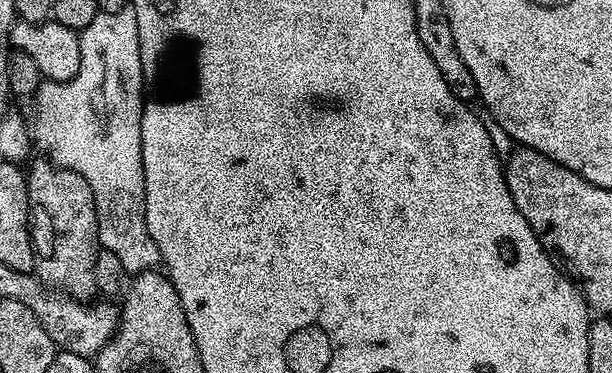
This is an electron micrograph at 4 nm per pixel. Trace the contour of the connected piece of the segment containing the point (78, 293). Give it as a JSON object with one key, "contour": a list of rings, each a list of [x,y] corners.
{"contour":[[[40,156],[32,167],[27,167],[26,177],[28,179],[28,224],[32,232],[36,277],[45,286],[59,293],[69,294],[79,302],[91,303],[98,294],[94,284],[94,260],[102,247],[98,236],[94,192],[90,192],[90,184],[86,184],[86,180],[78,176],[78,172],[70,168],[62,168],[47,156]]]}

